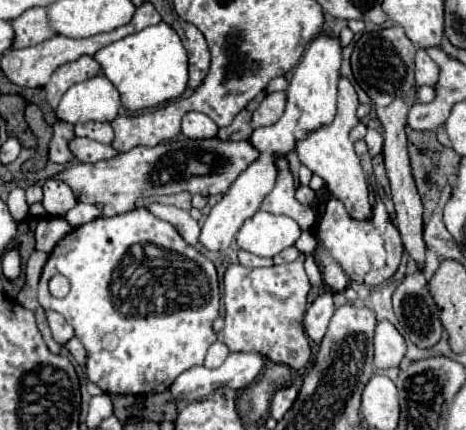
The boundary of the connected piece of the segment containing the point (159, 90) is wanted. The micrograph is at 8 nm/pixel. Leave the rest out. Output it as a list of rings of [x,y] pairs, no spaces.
[[[164,22],[148,26],[138,34],[130,34],[94,54],[104,76],[116,86],[122,96],[122,106],[130,112],[154,108],[176,100],[184,94],[188,84],[188,56],[178,34]]]

